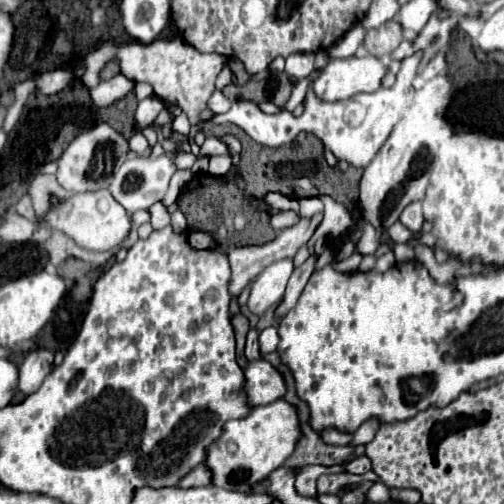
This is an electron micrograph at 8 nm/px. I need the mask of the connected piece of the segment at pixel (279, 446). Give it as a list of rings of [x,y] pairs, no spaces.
[[[275,400],[267,406],[255,406],[245,418],[227,420],[219,440],[207,446],[205,466],[211,472],[211,484],[227,490],[247,492],[249,486],[267,478],[293,454],[299,436],[301,432],[297,426],[295,406],[287,404],[285,400]]]

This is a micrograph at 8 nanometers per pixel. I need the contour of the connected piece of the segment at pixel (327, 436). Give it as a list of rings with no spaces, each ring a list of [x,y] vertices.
[[[328,429],[321,432],[323,441],[330,445],[347,445],[351,442],[353,434],[340,432],[336,429]]]

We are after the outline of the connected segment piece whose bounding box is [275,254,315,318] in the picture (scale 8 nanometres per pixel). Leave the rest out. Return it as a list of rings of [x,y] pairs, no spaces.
[[[311,254],[299,268],[293,270],[293,274],[289,278],[289,284],[287,284],[287,290],[285,290],[285,296],[279,302],[279,306],[275,308],[275,316],[277,318],[283,318],[291,308],[295,308],[295,304],[299,300],[299,294],[303,292],[307,280],[313,274],[313,266],[315,266],[315,254]]]

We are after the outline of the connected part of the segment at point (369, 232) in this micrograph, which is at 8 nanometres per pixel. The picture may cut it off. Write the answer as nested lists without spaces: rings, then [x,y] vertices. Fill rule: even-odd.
[[[365,222],[363,235],[356,244],[357,251],[362,255],[374,254],[379,246],[376,229],[369,223]]]

